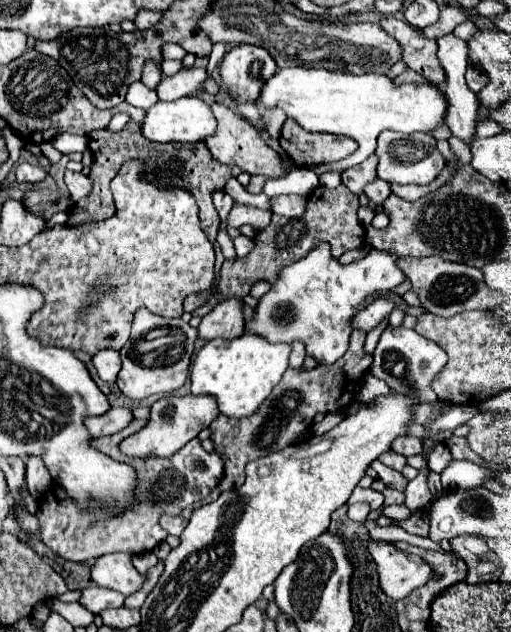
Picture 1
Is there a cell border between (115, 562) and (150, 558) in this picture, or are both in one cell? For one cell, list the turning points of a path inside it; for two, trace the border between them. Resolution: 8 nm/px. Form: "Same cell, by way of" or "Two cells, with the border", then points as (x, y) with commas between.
Two cells, with the border (133, 556), (132, 563), (134, 564), (134, 567), (136, 567), (136, 569), (145, 578)

